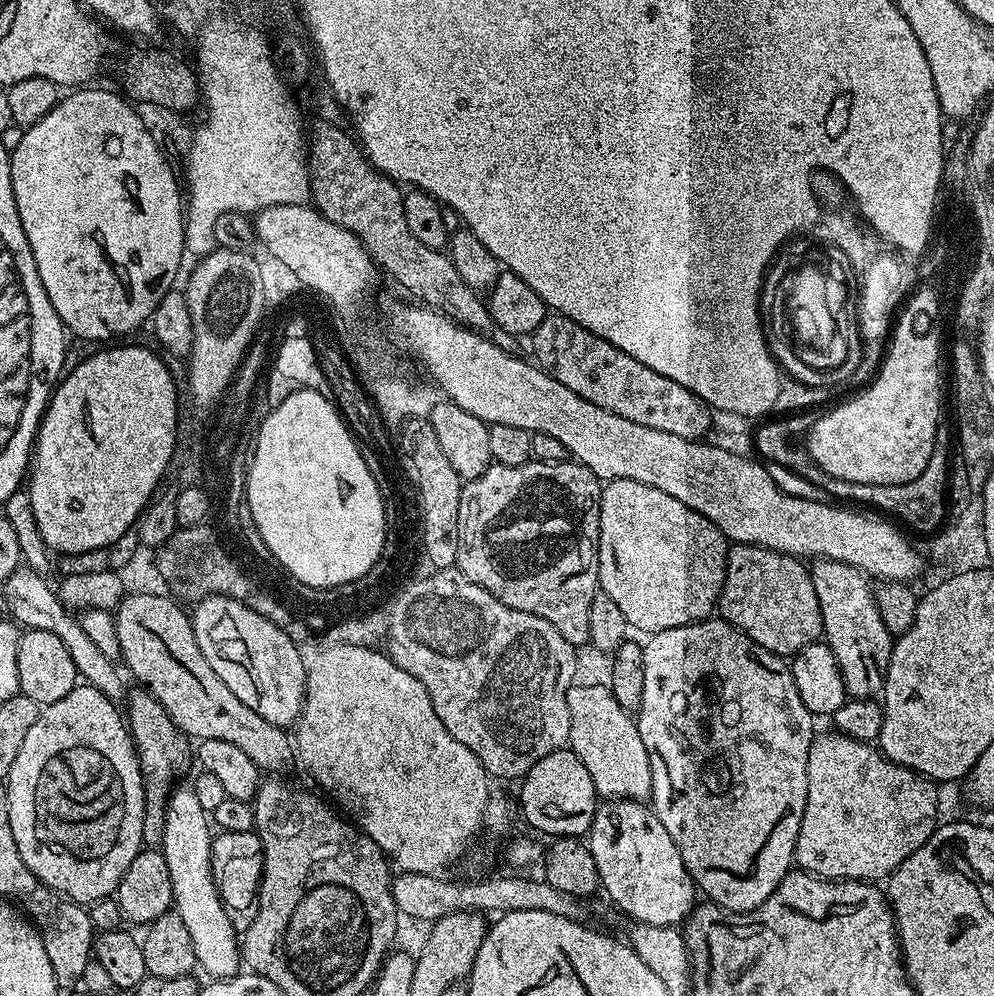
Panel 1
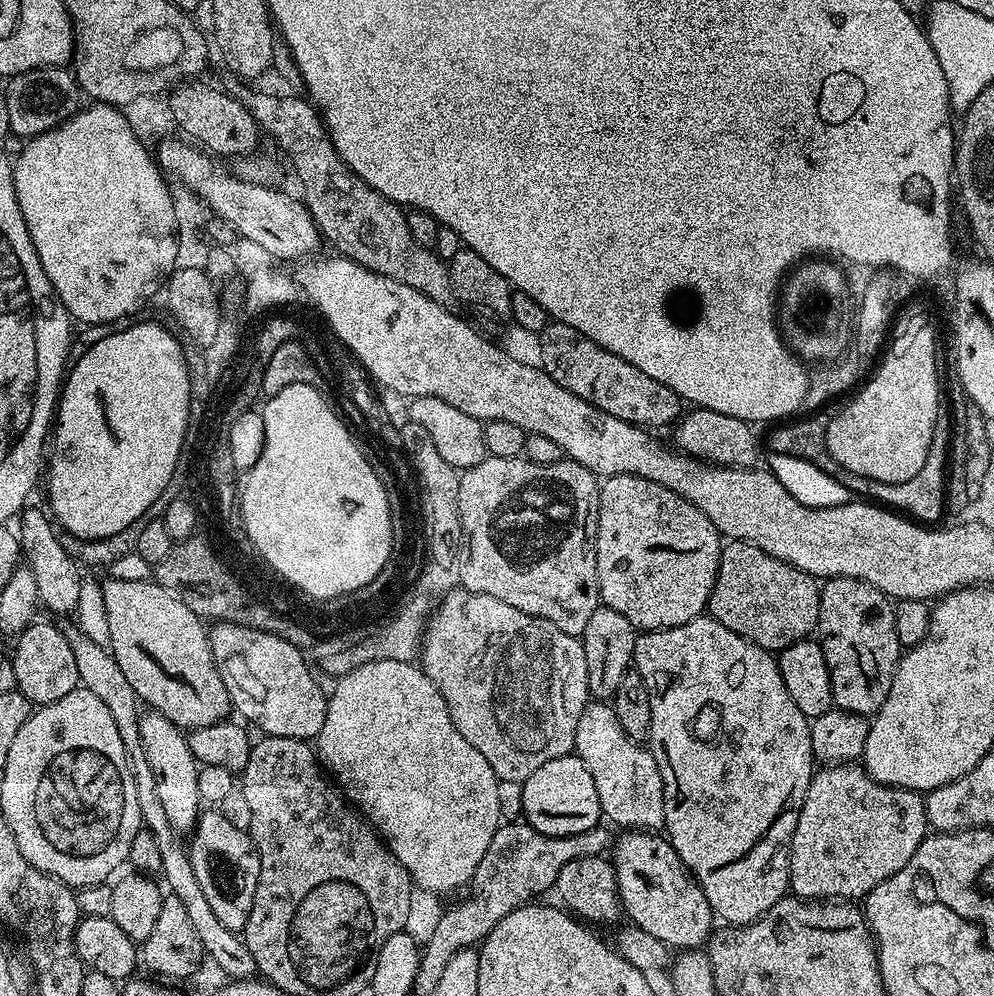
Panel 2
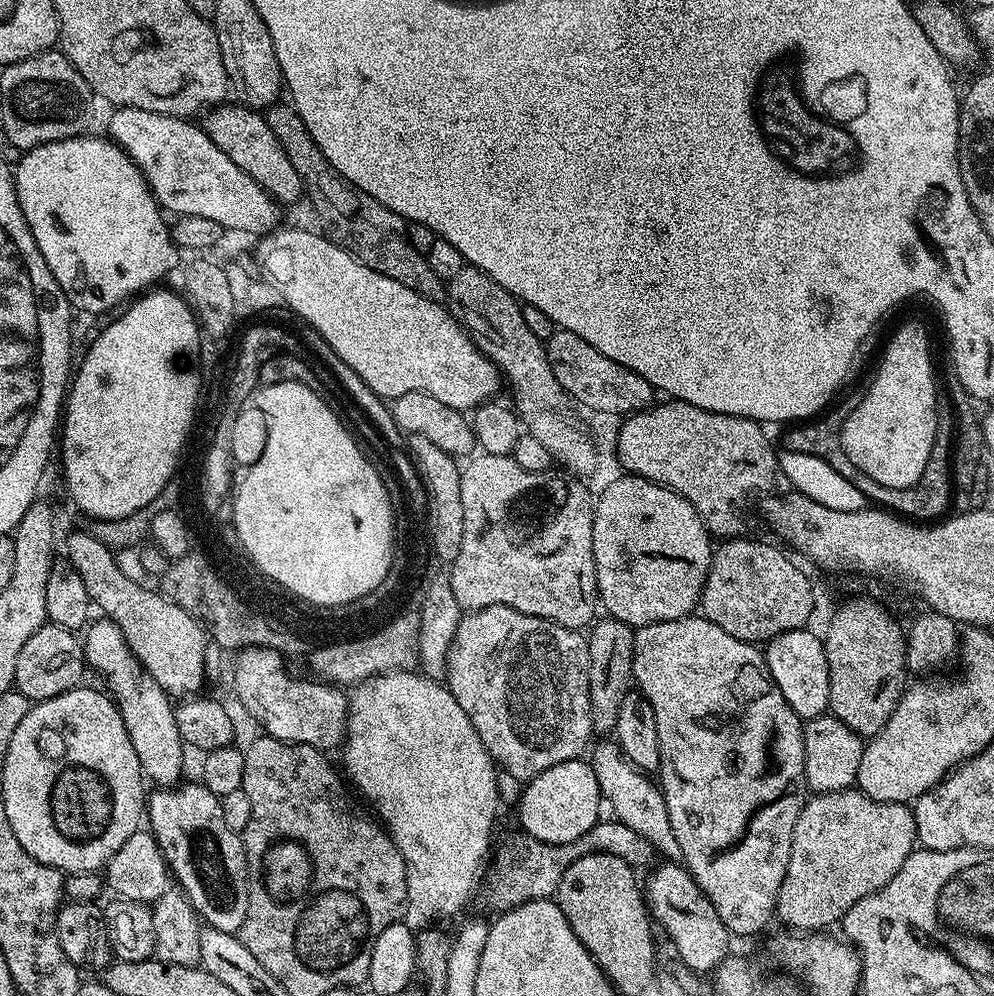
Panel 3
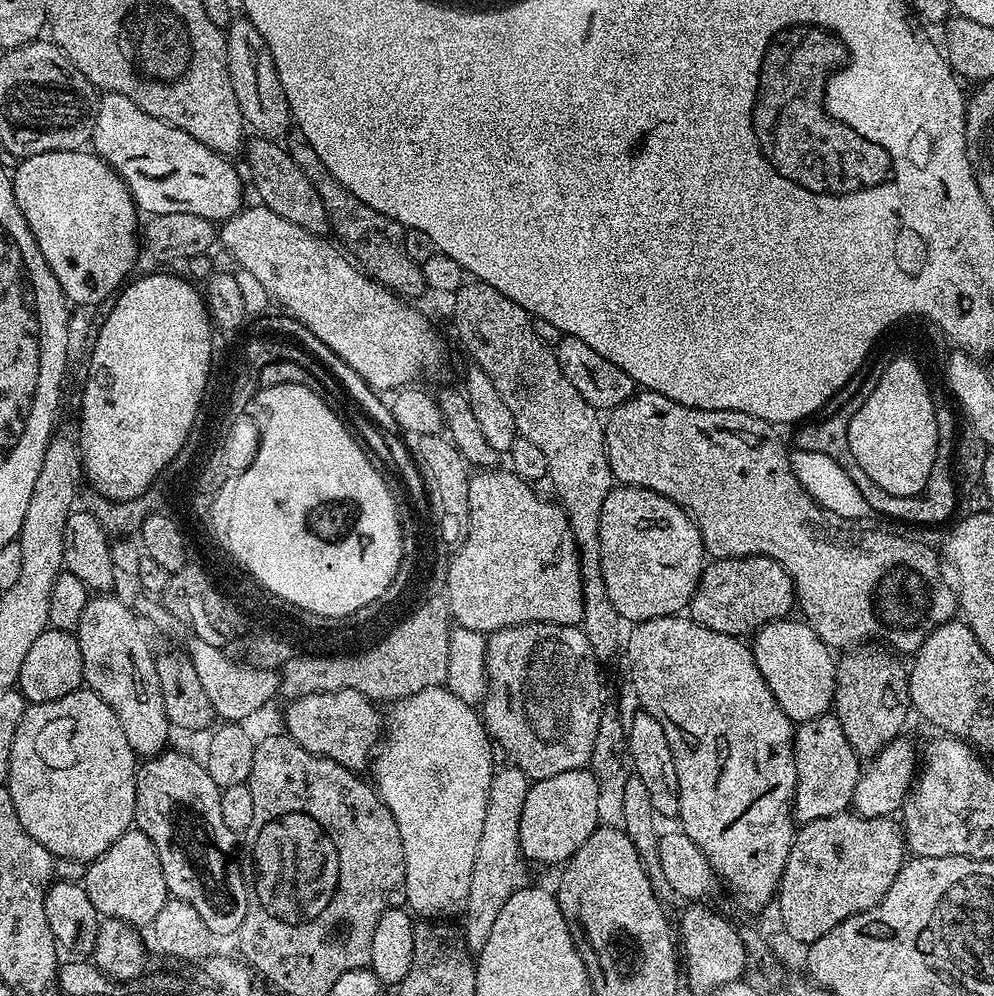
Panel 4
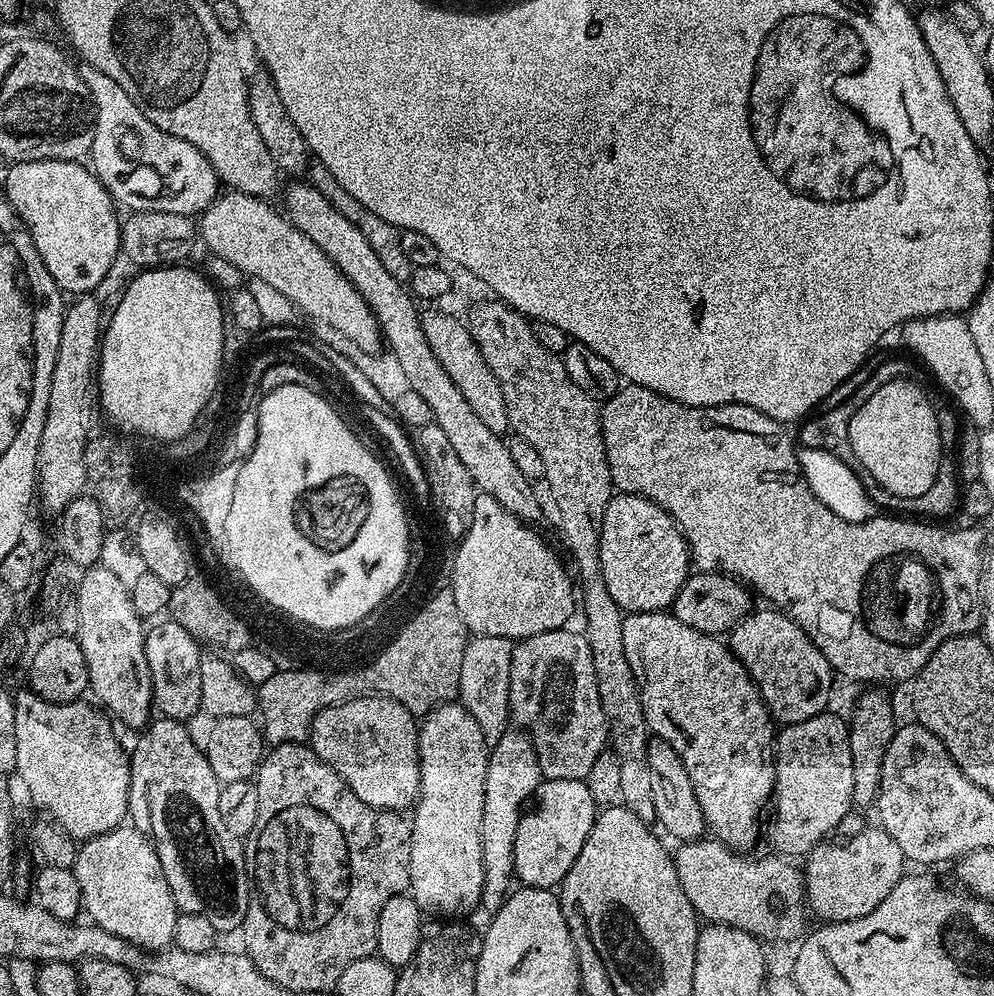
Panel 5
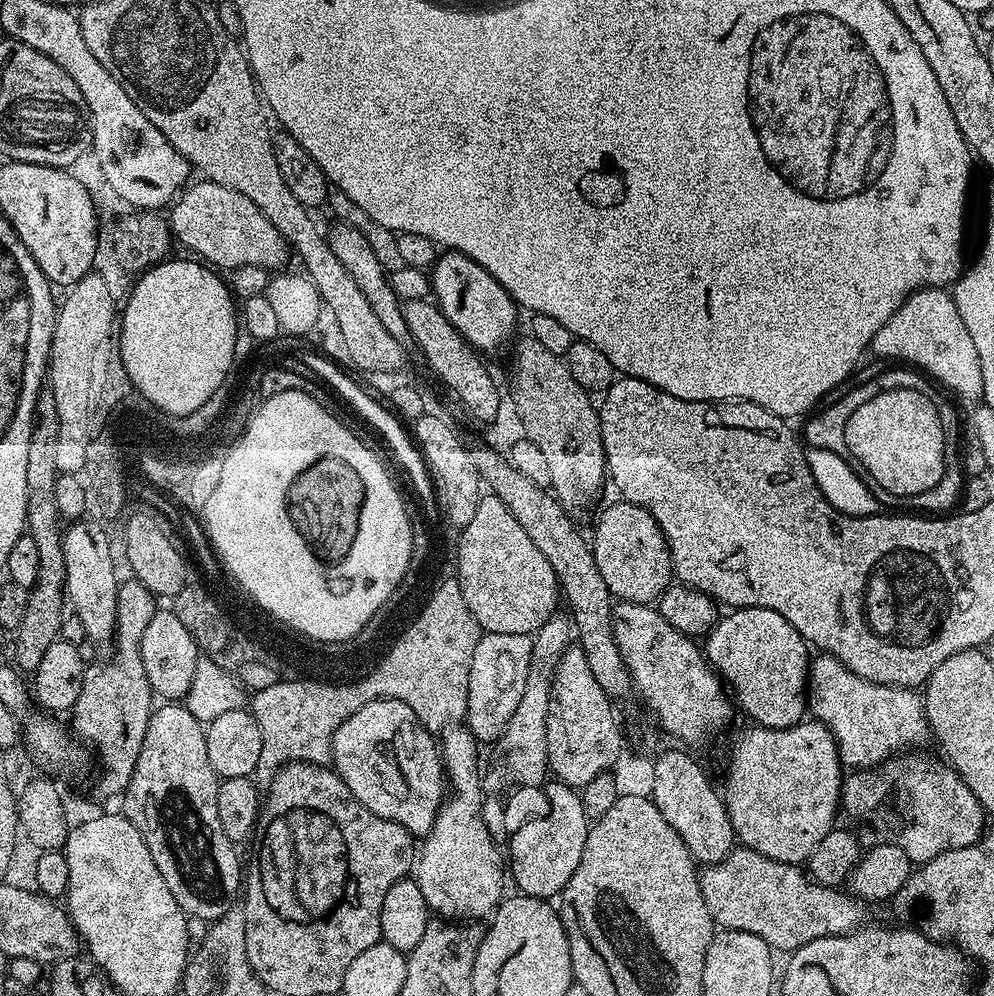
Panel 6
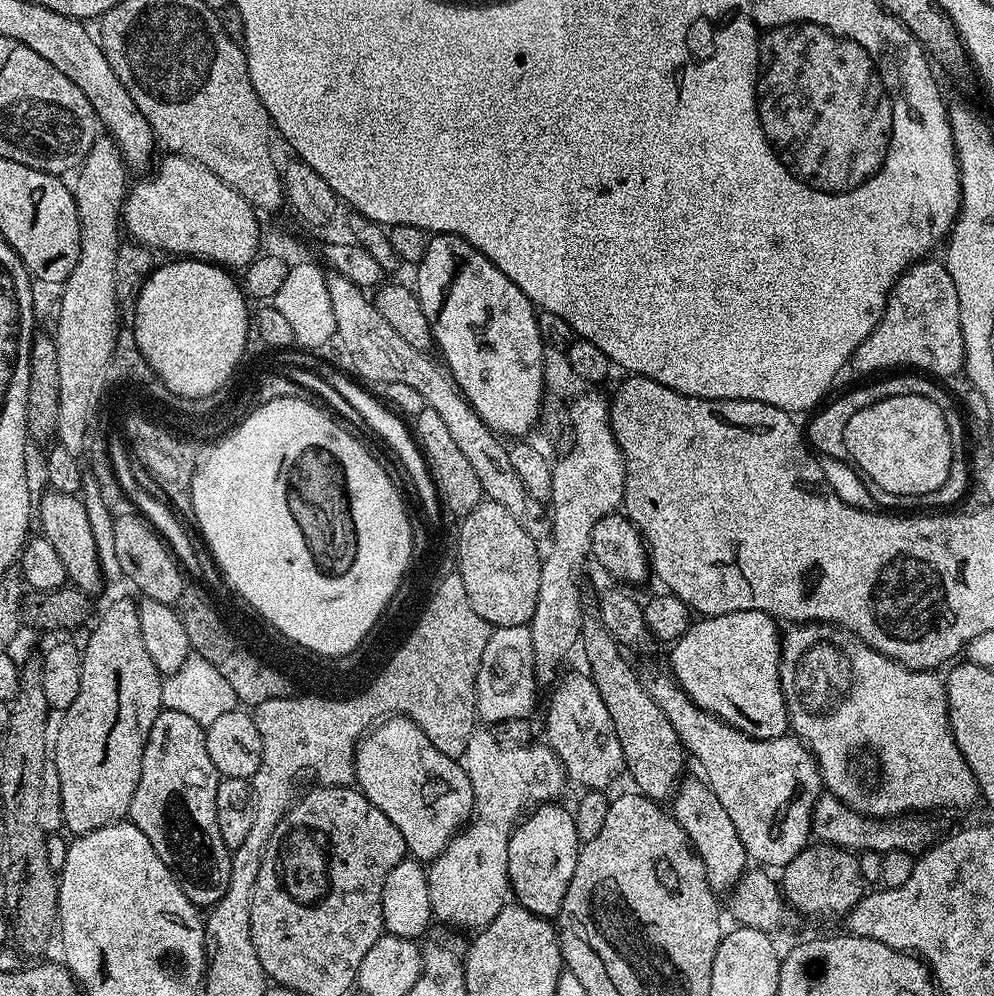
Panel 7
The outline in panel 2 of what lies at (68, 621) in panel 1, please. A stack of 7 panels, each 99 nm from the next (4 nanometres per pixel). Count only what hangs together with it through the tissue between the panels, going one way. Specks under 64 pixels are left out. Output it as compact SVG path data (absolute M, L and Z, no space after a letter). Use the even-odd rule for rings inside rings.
M76 628L67 631L67 638L74 650L74 660L77 663L80 684L90 690L92 694L101 698L110 714L113 715L114 724L121 735L123 749L126 750L127 765L130 766L132 777L135 780L137 790L138 808L141 823L145 831L154 836L157 844L158 854L161 855L161 877L164 876L169 887L167 889L182 901L190 921L196 929L196 934L205 951L205 955L211 958L229 975L231 979L249 979L256 971L256 963L251 958L249 948L245 946L243 939L222 925L214 916L214 910L206 900L201 886L194 875L193 866L190 865L189 856L183 839L173 830L167 821L166 810L162 807L158 790L155 789L154 774L150 764L146 761L146 754L142 748L140 730L140 701L136 691L130 686L126 676L119 669L116 659L111 651L105 647L92 642L88 637ZM72 630L72 631L71 631Z

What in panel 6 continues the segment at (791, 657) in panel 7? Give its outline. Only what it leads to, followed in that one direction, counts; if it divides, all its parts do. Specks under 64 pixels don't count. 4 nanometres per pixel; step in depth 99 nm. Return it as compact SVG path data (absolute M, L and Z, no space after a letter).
M827 654L817 657L810 664L806 704L811 719L825 724L834 734L845 769L871 770L891 761L899 748L916 750L919 744L929 743L924 698L919 691L875 684L854 674L838 658Z

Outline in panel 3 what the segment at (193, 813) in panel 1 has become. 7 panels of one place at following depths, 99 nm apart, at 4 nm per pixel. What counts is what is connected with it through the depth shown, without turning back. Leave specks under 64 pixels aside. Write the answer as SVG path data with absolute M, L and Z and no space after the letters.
M107 618L99 619L93 619L87 625L82 636L87 667L91 671L93 668L108 683L106 691L112 697L116 707L120 709L122 722L126 726L126 734L130 734L130 746L134 746L134 754L138 754L140 771L144 773L151 783L153 780L153 785L175 786L181 783L183 777L180 775L184 772L186 745L184 739L178 734L178 722L176 721L176 710L173 701L162 690L162 686L158 686L158 682L154 682L154 678L150 678L150 674L142 666L142 662L138 662L138 658L130 650L122 630L118 630L116 623Z

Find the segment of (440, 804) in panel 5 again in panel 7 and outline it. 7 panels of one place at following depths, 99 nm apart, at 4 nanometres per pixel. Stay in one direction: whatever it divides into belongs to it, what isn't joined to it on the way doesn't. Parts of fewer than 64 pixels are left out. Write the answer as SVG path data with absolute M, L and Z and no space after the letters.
M472 822L453 836L448 848L427 865L430 906L441 925L457 930L485 928L510 896L508 869L504 867L504 844L496 830L483 832Z

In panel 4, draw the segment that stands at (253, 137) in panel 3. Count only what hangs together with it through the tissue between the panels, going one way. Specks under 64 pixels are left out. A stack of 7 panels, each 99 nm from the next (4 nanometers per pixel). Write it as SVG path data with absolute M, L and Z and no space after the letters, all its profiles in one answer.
M264 136L249 139L246 144L248 152L248 172L252 175L252 184L260 191L259 203L265 208L274 210L278 218L286 218L286 222L294 222L294 226L302 226L302 230L324 234L329 231L326 206L322 206L322 198L318 198L318 190L298 170L298 162L290 158L287 147L283 143L267 140Z

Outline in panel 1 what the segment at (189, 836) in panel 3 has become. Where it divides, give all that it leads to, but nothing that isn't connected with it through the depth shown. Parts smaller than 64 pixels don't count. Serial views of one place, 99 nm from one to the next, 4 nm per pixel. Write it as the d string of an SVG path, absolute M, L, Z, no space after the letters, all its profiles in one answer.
M217 831L212 838L212 877L224 903L226 914L237 933L243 934L254 922L260 907L260 879L264 873L264 855L262 842L255 831L250 832L221 832Z

